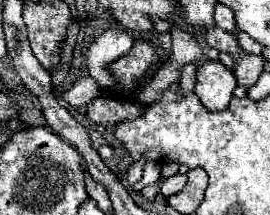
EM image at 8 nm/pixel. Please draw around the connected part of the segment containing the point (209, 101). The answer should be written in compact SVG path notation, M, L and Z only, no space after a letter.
M208 60L198 68L194 94L210 112L222 112L228 108L236 86L238 84L232 70L228 70L218 60L216 62Z

